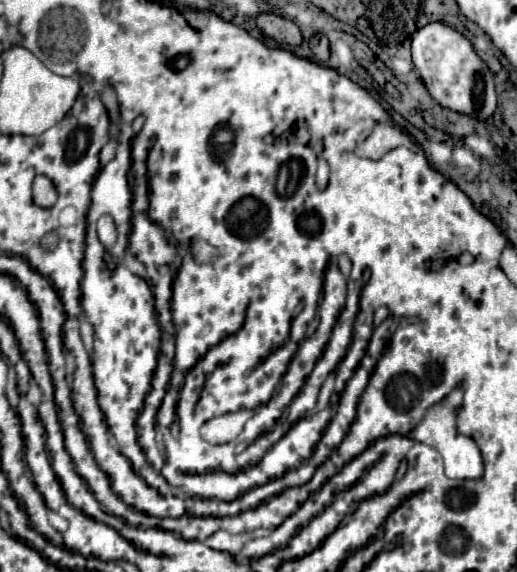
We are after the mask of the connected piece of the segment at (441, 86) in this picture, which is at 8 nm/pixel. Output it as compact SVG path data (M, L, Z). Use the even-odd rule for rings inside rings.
M429 23L415 33L411 45L413 65L419 71L429 95L441 105L457 113L475 115L477 121L487 121L497 109L497 95L489 67L473 51L469 39L443 23Z

